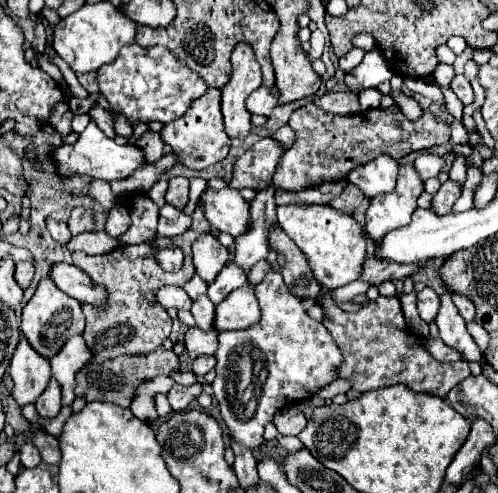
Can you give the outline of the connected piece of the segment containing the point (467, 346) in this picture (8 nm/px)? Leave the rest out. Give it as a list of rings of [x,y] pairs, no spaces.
[[[450,294],[440,296],[442,306],[436,318],[436,324],[440,328],[440,338],[446,346],[458,350],[462,354],[462,360],[466,362],[482,362],[482,352],[476,346],[474,338],[468,334],[464,318],[456,312],[456,306],[450,300]]]

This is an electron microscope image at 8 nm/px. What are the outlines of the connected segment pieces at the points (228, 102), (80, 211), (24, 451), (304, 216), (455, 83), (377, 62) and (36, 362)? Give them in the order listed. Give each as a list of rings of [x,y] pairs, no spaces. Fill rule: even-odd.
[[[248,42],[236,44],[230,62],[232,62],[232,78],[222,88],[222,116],[230,138],[248,136],[252,130],[252,122],[244,104],[250,92],[260,88],[262,72]]]
[[[74,208],[72,216],[68,220],[68,228],[72,234],[82,234],[82,232],[92,232],[94,230],[94,212],[90,208]]]
[[[26,442],[20,448],[20,464],[24,468],[36,468],[36,464],[40,464],[40,454],[36,452],[36,446],[32,442]]]
[[[288,204],[278,208],[278,224],[300,248],[322,288],[336,290],[360,278],[366,258],[366,234],[352,216],[324,204]]]
[[[460,74],[460,76],[454,76],[454,80],[450,82],[450,88],[454,90],[454,94],[460,98],[460,102],[462,102],[464,106],[468,106],[468,104],[474,102],[472,86],[470,86],[470,82],[468,82],[462,74]]]
[[[374,48],[370,52],[366,52],[364,60],[346,74],[346,86],[350,90],[366,90],[366,88],[376,88],[378,84],[390,80],[394,76],[394,72],[390,70],[390,66],[386,64],[384,54]]]
[[[24,338],[20,340],[12,360],[10,360],[10,376],[14,380],[14,388],[10,396],[22,408],[26,404],[34,404],[38,396],[44,392],[50,380],[50,360],[44,360]]]

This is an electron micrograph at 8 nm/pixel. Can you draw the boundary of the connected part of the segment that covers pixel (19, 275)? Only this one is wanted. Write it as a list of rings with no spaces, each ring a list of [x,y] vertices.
[[[16,262],[16,282],[20,284],[22,290],[26,290],[32,282],[32,276],[34,276],[34,266],[30,262]]]

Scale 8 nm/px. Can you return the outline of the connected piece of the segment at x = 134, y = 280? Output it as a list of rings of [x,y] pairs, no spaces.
[[[200,206],[194,210],[192,216],[192,226],[172,238],[158,238],[160,248],[180,248],[184,252],[184,266],[178,272],[164,272],[156,260],[152,260],[152,248],[140,244],[140,246],[118,246],[116,250],[102,254],[102,256],[90,256],[84,252],[74,252],[74,266],[84,270],[92,280],[104,284],[110,292],[106,308],[92,308],[84,306],[84,316],[86,316],[86,328],[82,332],[88,348],[94,352],[94,362],[104,362],[122,354],[144,354],[144,352],[154,352],[168,336],[172,330],[172,318],[166,314],[160,304],[150,306],[144,300],[146,292],[156,294],[158,288],[162,286],[184,286],[194,274],[194,264],[192,264],[192,252],[190,246],[192,242],[210,232],[208,220],[204,220],[204,212],[200,212]]]

